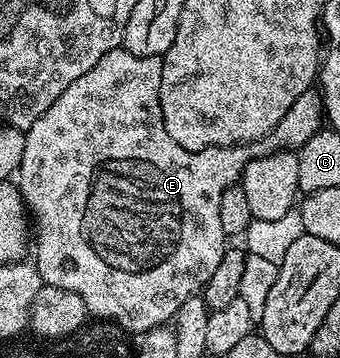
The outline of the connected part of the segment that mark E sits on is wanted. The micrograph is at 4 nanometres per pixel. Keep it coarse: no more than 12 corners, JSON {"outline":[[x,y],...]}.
{"outline":[[104,54],[25,129],[42,283],[127,334],[224,258],[221,195],[324,124],[164,130],[162,57]]}

